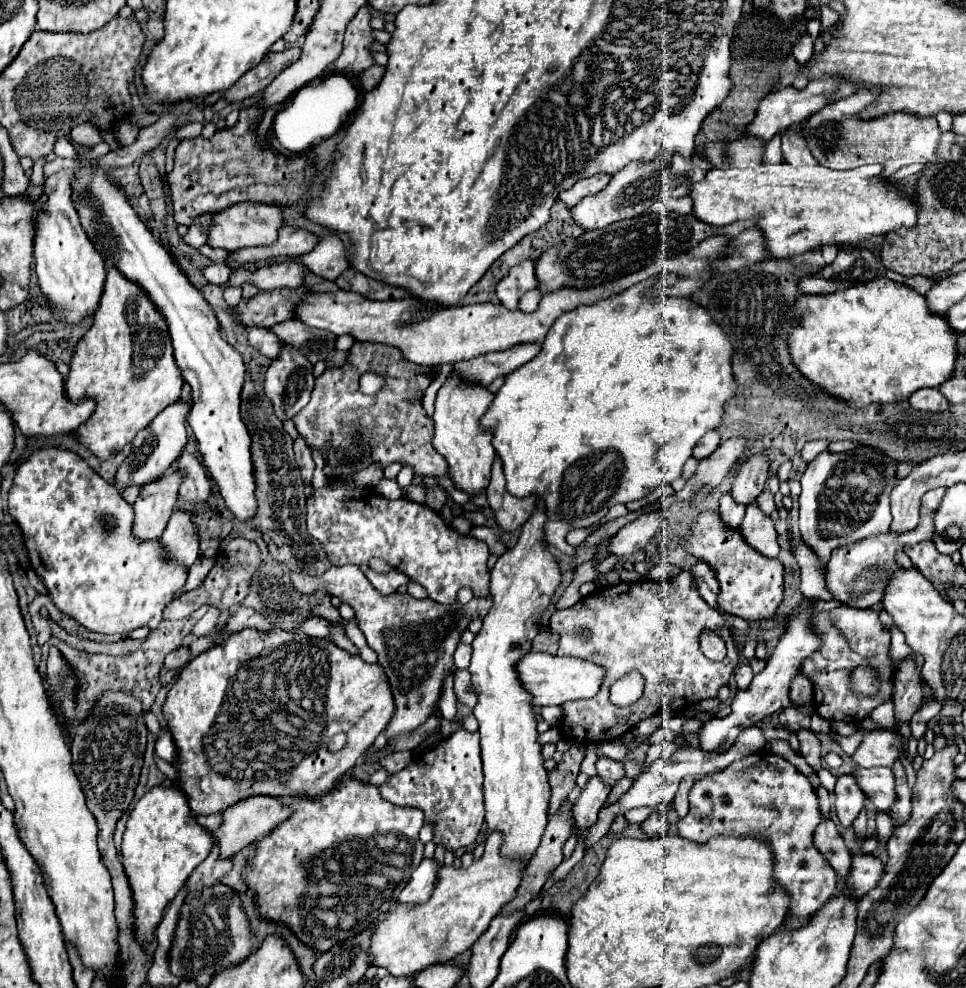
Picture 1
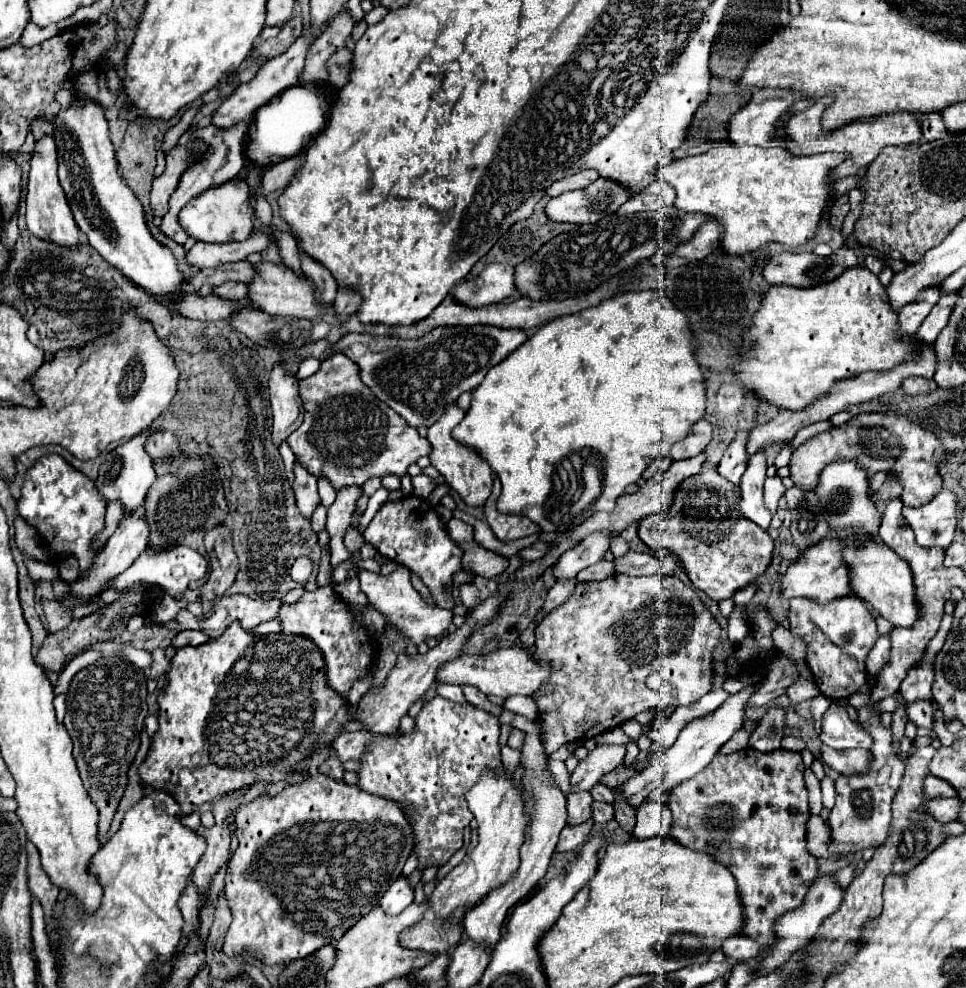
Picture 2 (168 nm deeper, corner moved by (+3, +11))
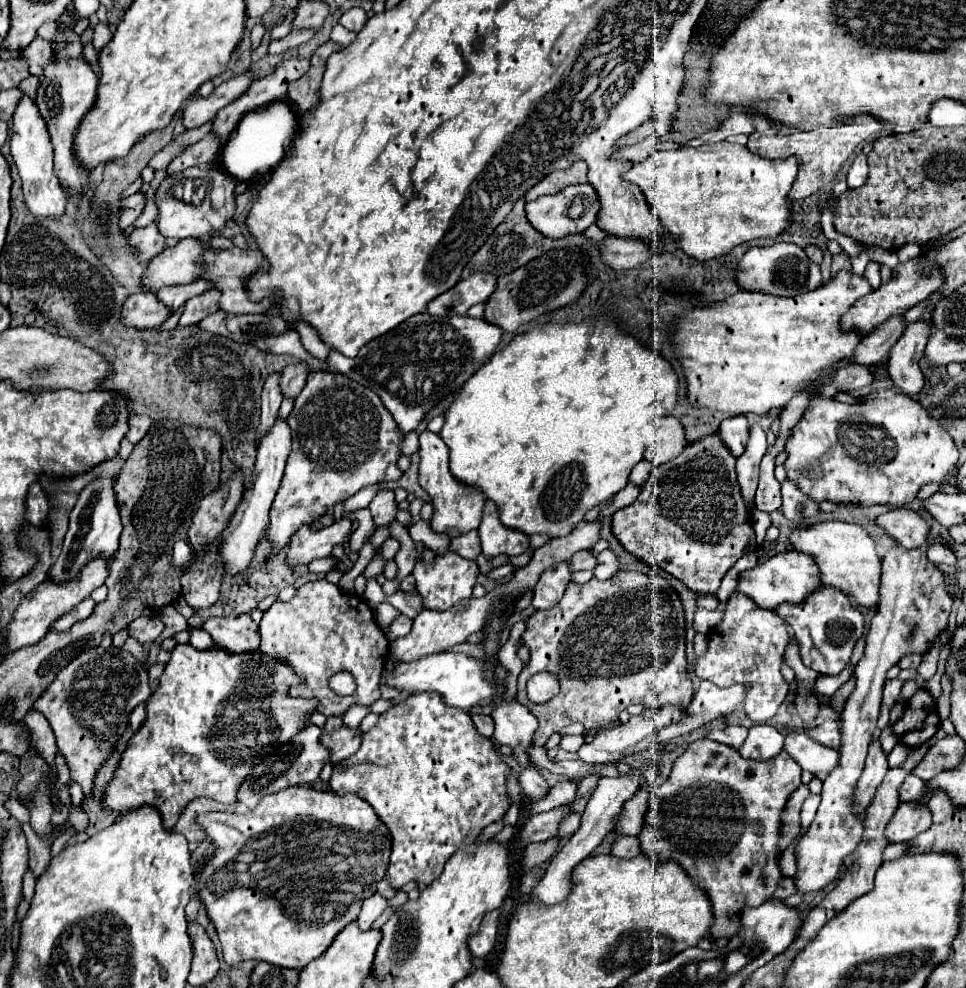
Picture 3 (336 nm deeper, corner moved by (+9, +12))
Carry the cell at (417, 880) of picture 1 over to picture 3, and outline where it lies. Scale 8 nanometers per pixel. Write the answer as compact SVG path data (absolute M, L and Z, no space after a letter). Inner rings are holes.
M373 894L371 898L363 900L361 904L361 912L357 916L357 924L359 924L359 930L369 930L371 924L387 910L387 900L379 894Z

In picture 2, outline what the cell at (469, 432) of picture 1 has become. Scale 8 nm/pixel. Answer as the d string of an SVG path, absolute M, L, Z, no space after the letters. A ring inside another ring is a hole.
M451 403L445 407L443 415L429 427L429 433L427 433L427 439L433 445L429 459L431 459L431 465L439 469L439 473L445 477L445 481L451 485L451 489L455 489L467 505L483 505L491 493L493 471L491 471L489 463L481 457L481 453L477 453L477 449L461 445L453 437L453 429L463 417L465 417L465 411L457 403Z

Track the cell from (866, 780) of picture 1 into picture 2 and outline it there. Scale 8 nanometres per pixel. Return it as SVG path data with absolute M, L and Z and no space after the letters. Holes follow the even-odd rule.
M821 745L821 761L825 761L831 769L839 771L841 775L863 775L869 773L871 767L871 753L865 749L829 749L827 745Z

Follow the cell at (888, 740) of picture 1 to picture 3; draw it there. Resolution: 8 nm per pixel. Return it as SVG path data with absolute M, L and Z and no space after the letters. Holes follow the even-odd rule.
M825 720L823 724L809 726L809 728L805 728L805 732L809 738L813 738L815 742L819 742L827 748L833 748L833 750L839 748L839 722L835 722L835 720Z

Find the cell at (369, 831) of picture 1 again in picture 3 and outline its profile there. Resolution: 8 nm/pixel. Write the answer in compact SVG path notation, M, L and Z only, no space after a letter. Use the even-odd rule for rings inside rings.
M295 786L295 788L285 788L279 790L271 796L265 796L257 808L237 814L237 812L207 812L197 818L197 824L205 830L205 838L215 846L215 854L209 862L203 864L199 884L191 886L191 896L195 896L201 906L207 910L209 920L217 928L217 936L221 940L223 948L223 958L227 964L239 964L243 960L263 960L273 966L281 968L293 968L293 970L303 970L309 962L317 960L319 956L325 954L325 950L331 946L335 936L351 922L355 922L355 916L359 914L359 904L367 898L373 896L377 882L383 880L385 870L387 870L387 860L391 856L391 834L387 828L377 820L375 810L359 796L335 796L335 792L321 792L313 790L309 786Z

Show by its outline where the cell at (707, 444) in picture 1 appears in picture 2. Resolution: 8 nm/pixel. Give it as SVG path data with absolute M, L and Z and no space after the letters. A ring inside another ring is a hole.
M701 419L701 421L697 421L691 427L689 435L683 441L679 441L679 443L675 443L671 447L669 455L673 459L685 459L685 457L697 455L697 453L705 451L705 447L709 445L709 441L711 441L711 423L705 421L705 419Z

